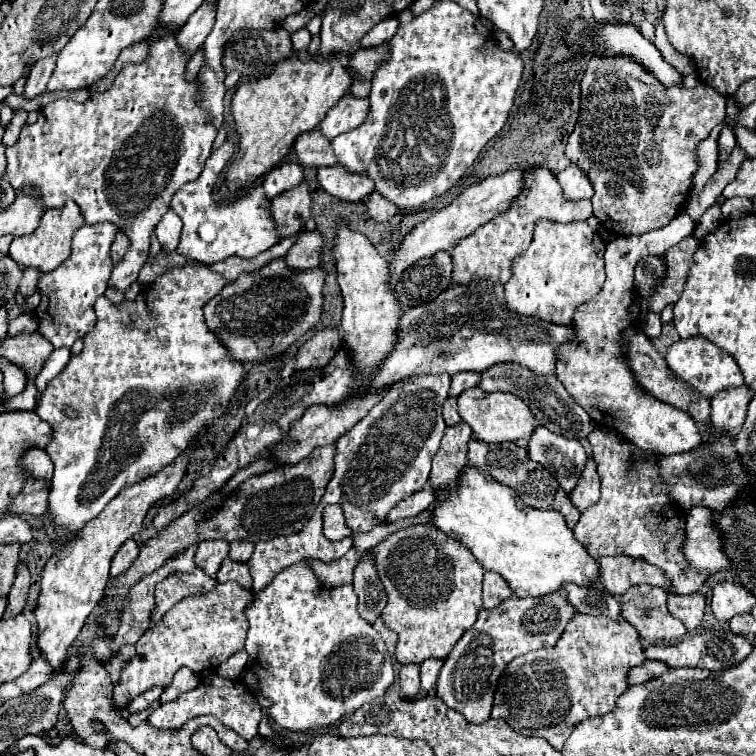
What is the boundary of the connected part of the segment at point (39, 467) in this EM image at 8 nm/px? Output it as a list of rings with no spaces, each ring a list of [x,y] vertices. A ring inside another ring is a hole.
[[[27,450],[25,458],[23,458],[23,466],[25,466],[25,472],[29,476],[35,476],[35,478],[43,478],[47,482],[51,482],[51,476],[53,476],[53,462],[49,460],[47,452],[43,450]]]

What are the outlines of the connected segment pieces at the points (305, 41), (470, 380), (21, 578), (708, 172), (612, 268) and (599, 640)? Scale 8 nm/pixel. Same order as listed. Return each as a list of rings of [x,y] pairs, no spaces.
[[[301,28],[301,30],[297,30],[295,34],[291,34],[291,42],[293,42],[295,52],[305,50],[305,48],[309,46],[309,42],[311,42],[311,34],[309,34],[309,30],[307,30],[307,28]]]
[[[457,372],[457,374],[453,374],[453,376],[451,376],[449,396],[455,396],[455,398],[457,398],[463,390],[477,386],[479,376],[481,376],[481,374],[477,374],[477,372]]]
[[[21,562],[17,566],[17,578],[15,578],[15,584],[11,586],[11,592],[9,592],[9,610],[5,612],[7,618],[13,618],[17,616],[19,612],[23,612],[25,608],[25,602],[27,602],[27,594],[29,594],[29,586],[31,586],[31,572],[27,568],[25,562]]]
[[[723,124],[715,126],[711,130],[711,134],[701,142],[699,150],[697,150],[697,158],[699,158],[699,172],[697,176],[693,176],[693,186],[691,186],[691,196],[697,194],[697,190],[701,190],[701,186],[705,186],[707,178],[713,176],[713,170],[717,170],[717,138],[721,132]]]
[[[679,214],[661,230],[653,230],[643,236],[617,236],[615,240],[611,240],[605,250],[605,286],[601,294],[597,294],[597,298],[585,302],[575,312],[571,322],[575,330],[575,340],[563,342],[563,346],[557,348],[555,364],[555,376],[561,380],[571,398],[579,406],[583,406],[593,422],[617,428],[617,432],[621,432],[641,450],[651,450],[665,456],[689,452],[701,442],[697,422],[687,412],[681,412],[653,398],[651,394],[645,394],[637,384],[637,378],[633,376],[625,358],[615,354],[625,354],[625,346],[621,340],[623,330],[639,328],[639,324],[631,318],[631,306],[637,298],[633,286],[635,264],[645,256],[663,254],[671,246],[679,244],[683,238],[691,236],[693,228],[695,222],[687,214]]]
[[[575,614],[575,618],[569,620],[565,634],[559,638],[559,642],[553,648],[541,648],[537,652],[519,656],[505,668],[503,676],[499,678],[491,718],[503,718],[519,734],[545,738],[555,750],[561,750],[561,746],[565,744],[565,738],[569,738],[575,724],[587,718],[603,716],[613,710],[615,700],[629,686],[625,682],[627,672],[633,666],[639,666],[643,662],[645,662],[645,656],[643,656],[639,634],[629,622],[625,622],[623,618],[613,620],[609,616]]]

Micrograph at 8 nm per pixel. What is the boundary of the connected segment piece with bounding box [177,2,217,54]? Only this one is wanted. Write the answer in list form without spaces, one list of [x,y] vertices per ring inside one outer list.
[[[203,2],[203,6],[197,8],[197,12],[189,18],[185,28],[181,28],[181,32],[177,34],[179,46],[187,48],[191,54],[197,52],[197,48],[203,46],[205,38],[209,36],[215,24],[215,14],[217,14],[217,6],[211,2]]]

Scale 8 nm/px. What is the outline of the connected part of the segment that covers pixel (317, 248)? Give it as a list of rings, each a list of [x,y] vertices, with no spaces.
[[[317,230],[315,232],[301,232],[297,246],[293,246],[293,250],[289,250],[285,260],[289,262],[291,268],[297,268],[297,270],[319,268],[323,246],[325,246],[325,238]]]

